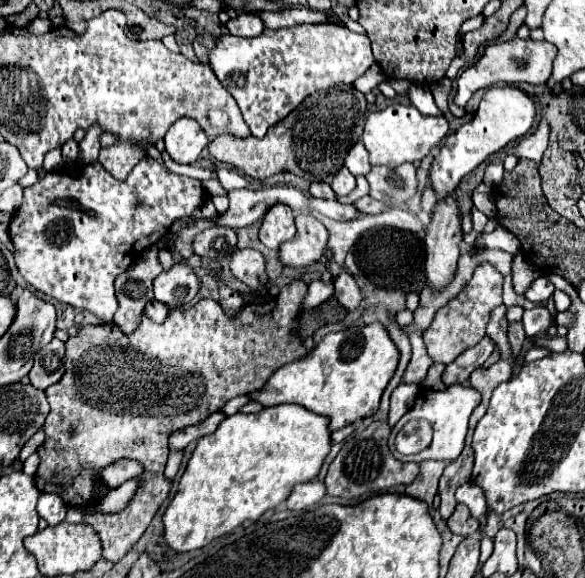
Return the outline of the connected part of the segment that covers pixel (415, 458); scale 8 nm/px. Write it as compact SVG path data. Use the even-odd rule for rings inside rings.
M453 384L449 386L447 390L443 392L435 392L435 390L429 390L429 388L423 388L413 404L413 408L393 426L391 430L391 436L389 436L389 448L391 452L395 454L395 458L399 458L401 462L425 462L425 460L443 460L443 462L451 462L455 460L461 450L463 450L463 444L465 444L465 436L467 436L467 428L469 428L469 418L473 414L473 410L479 406L481 402L481 394L475 390L475 388L465 388L461 384ZM411 418L425 418L431 428L433 428L433 442L431 446L427 446L425 450L417 452L417 454L411 454L411 456L403 456L395 450L393 446L393 438L397 436L397 432L411 420Z

